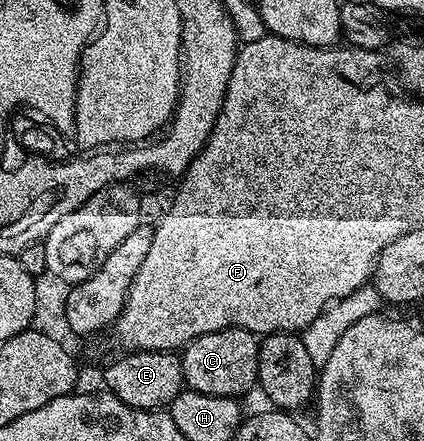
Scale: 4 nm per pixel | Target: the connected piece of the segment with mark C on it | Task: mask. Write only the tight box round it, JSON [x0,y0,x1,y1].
[180,329,258,398]

